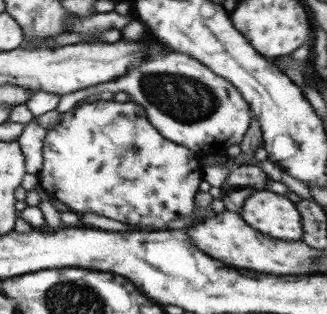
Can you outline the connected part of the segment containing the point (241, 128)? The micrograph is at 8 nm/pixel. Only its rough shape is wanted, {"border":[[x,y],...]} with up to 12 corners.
{"border":[[157,42],[127,75],[62,95],[129,93],[162,137],[200,155],[243,142],[231,82]]}

